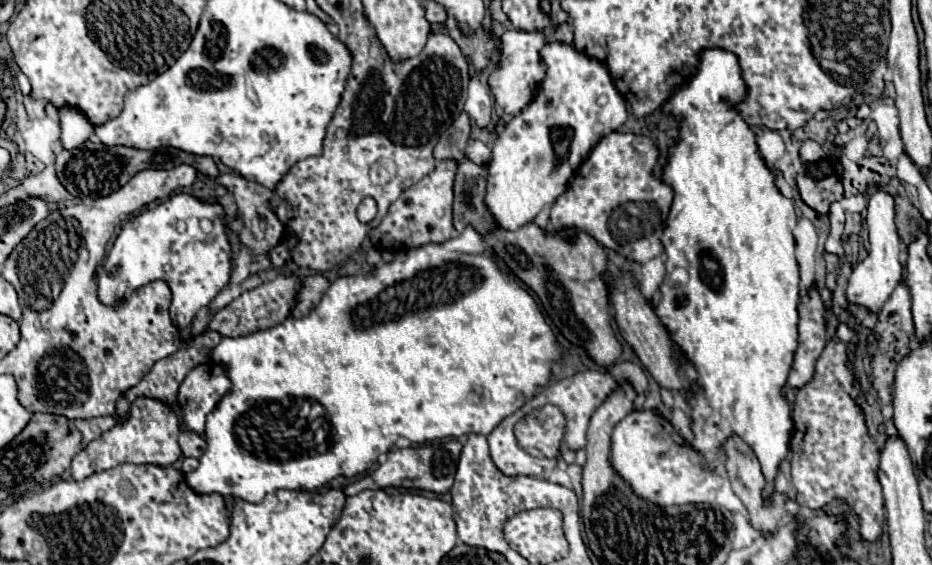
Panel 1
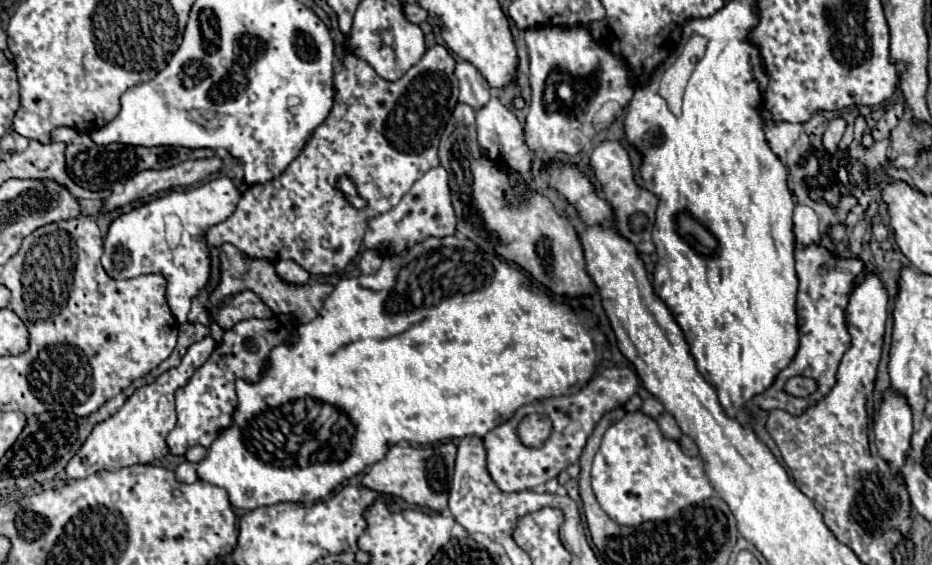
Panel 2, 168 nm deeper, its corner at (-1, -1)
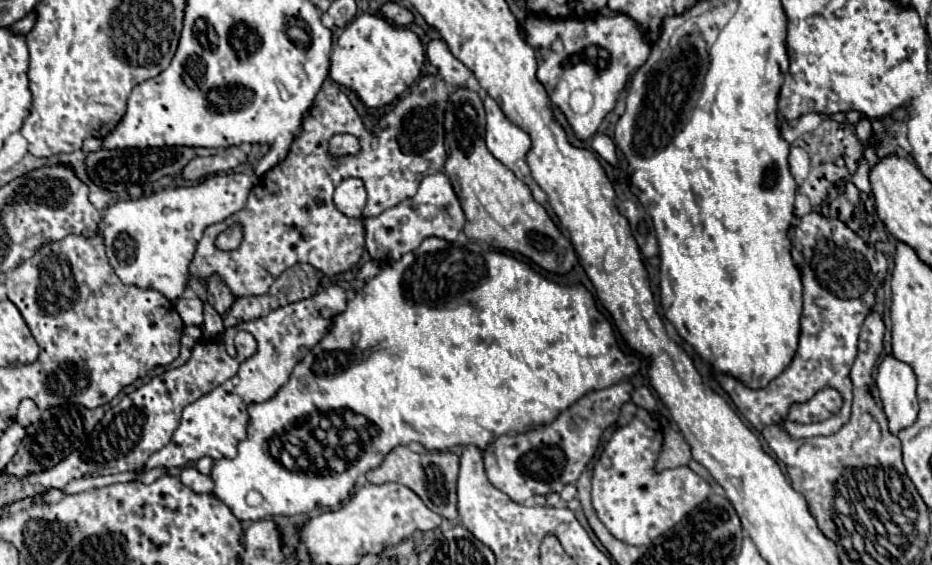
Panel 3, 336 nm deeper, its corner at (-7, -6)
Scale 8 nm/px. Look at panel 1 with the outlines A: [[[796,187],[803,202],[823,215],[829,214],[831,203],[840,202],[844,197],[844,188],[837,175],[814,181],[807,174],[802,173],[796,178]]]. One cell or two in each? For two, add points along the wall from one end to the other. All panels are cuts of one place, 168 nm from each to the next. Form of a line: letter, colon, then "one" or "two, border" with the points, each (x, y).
A: one

